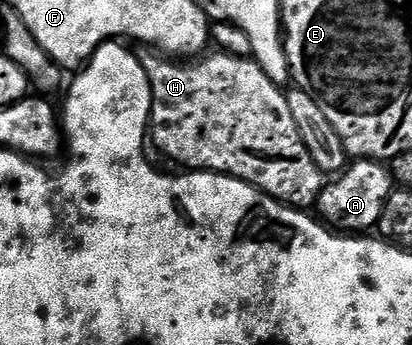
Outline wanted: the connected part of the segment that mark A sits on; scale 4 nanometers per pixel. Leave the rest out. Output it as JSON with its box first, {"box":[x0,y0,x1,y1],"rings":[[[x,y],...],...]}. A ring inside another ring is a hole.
{"box":[316,158,396,236],"rings":[[[359,158],[351,161],[337,177],[323,185],[316,203],[317,217],[338,232],[358,236],[373,231],[380,220],[380,212],[384,212],[388,196],[395,189],[396,183],[390,174],[389,165],[372,158]]]}

